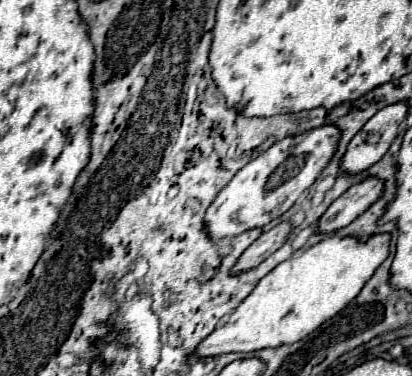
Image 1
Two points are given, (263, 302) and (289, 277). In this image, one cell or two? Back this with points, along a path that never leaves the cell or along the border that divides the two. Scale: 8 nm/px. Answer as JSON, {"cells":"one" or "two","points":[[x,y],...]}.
{"cells":"one","points":[[282,293]]}

